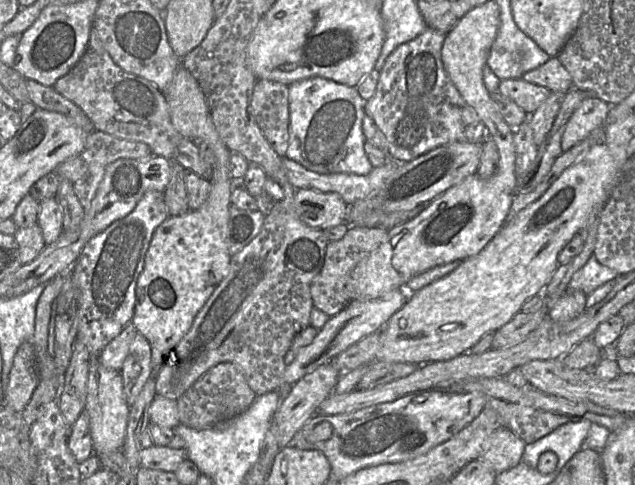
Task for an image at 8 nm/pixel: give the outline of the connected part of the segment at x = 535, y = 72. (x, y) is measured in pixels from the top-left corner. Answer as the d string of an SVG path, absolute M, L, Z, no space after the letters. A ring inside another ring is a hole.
M558 55L525 73L521 78L527 82L546 87L551 93L566 94L573 87L573 79L559 61Z

